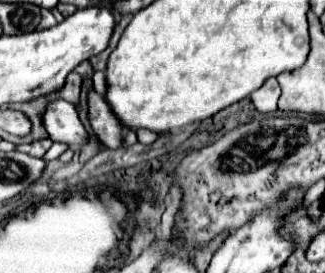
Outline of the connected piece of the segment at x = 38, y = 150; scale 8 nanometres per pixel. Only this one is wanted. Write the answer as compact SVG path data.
M43 139L43 141L35 141L35 143L29 143L29 145L17 145L17 151L23 151L23 153L29 153L31 157L43 157L49 147L53 145L51 139Z

